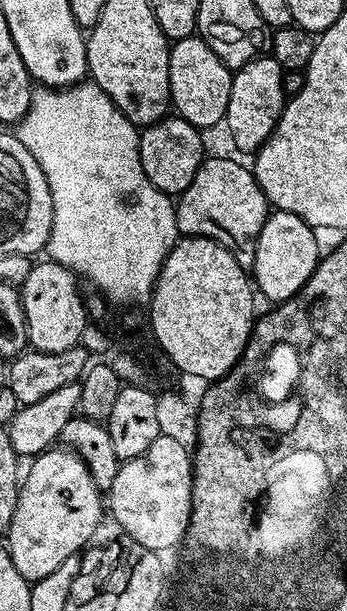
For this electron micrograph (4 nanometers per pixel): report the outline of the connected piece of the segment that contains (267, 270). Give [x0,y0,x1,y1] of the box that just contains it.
[253,209,321,303]

